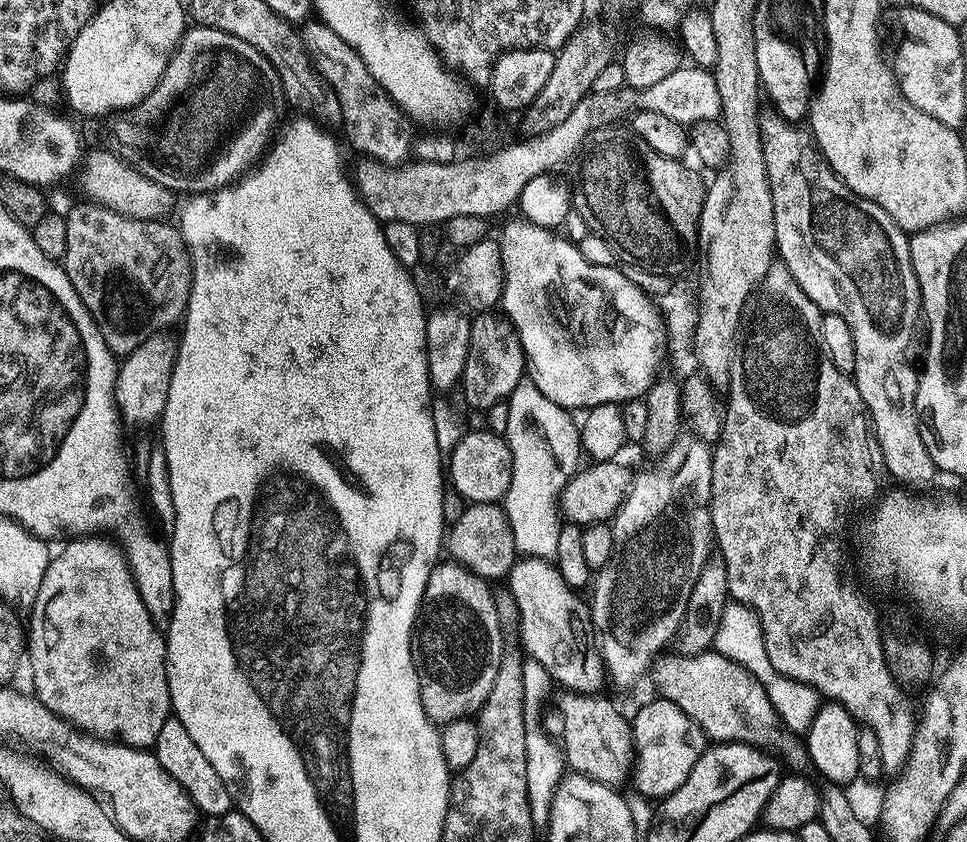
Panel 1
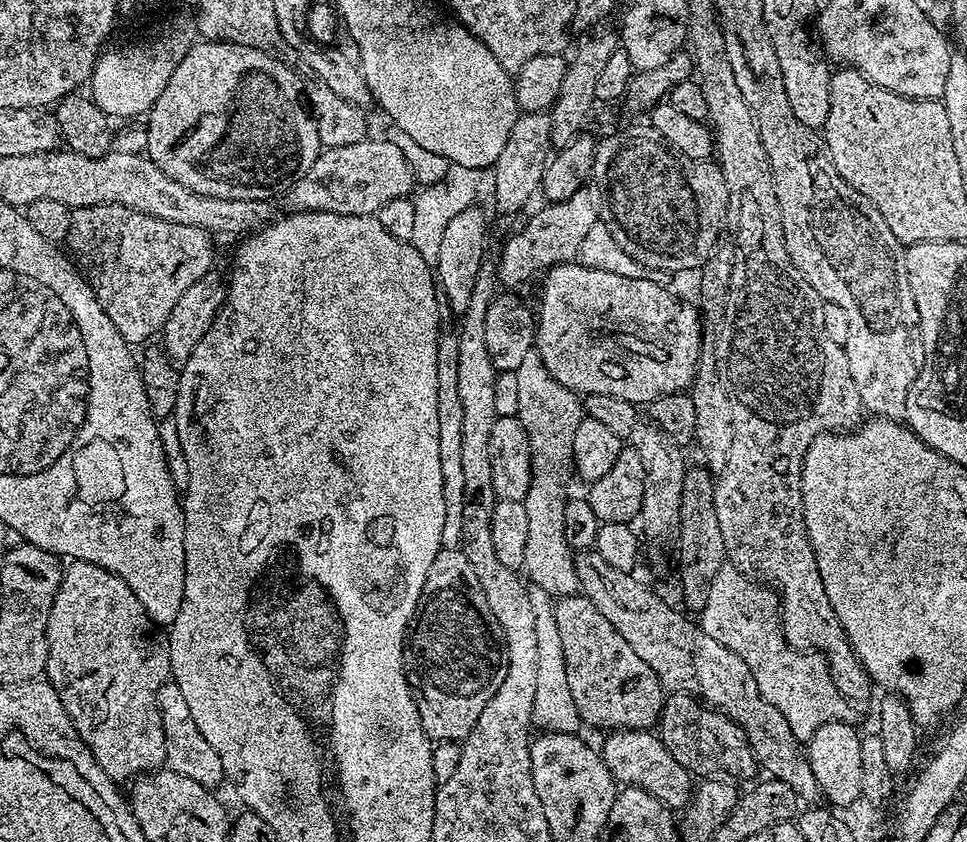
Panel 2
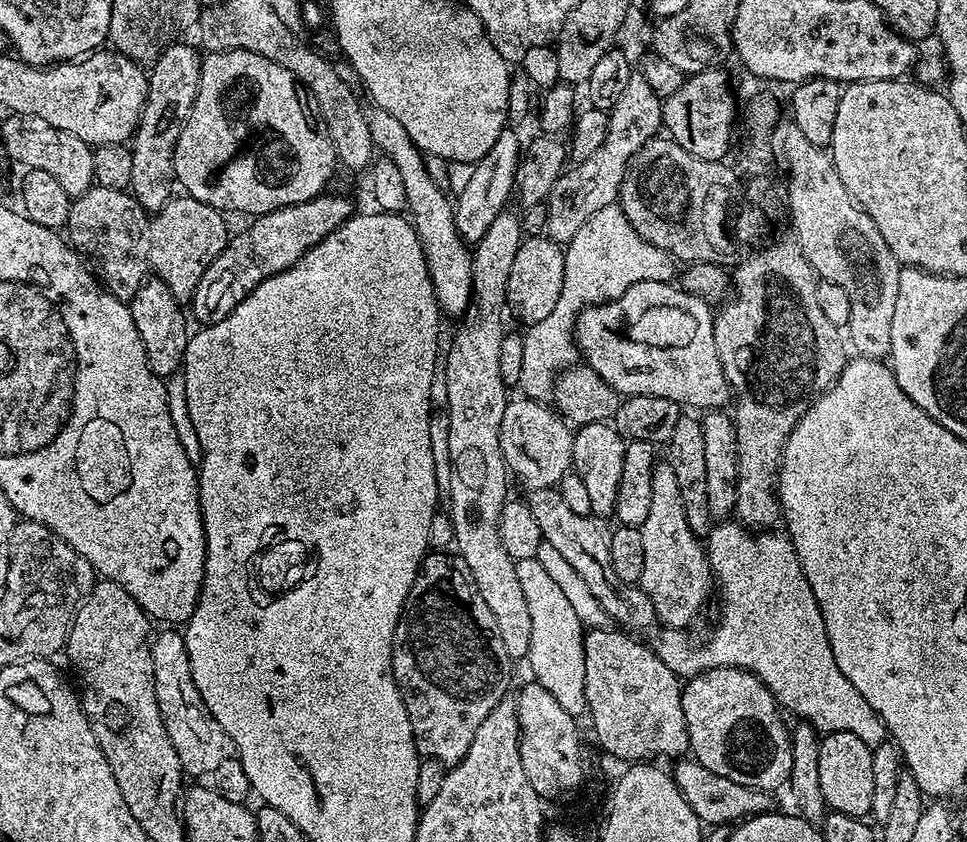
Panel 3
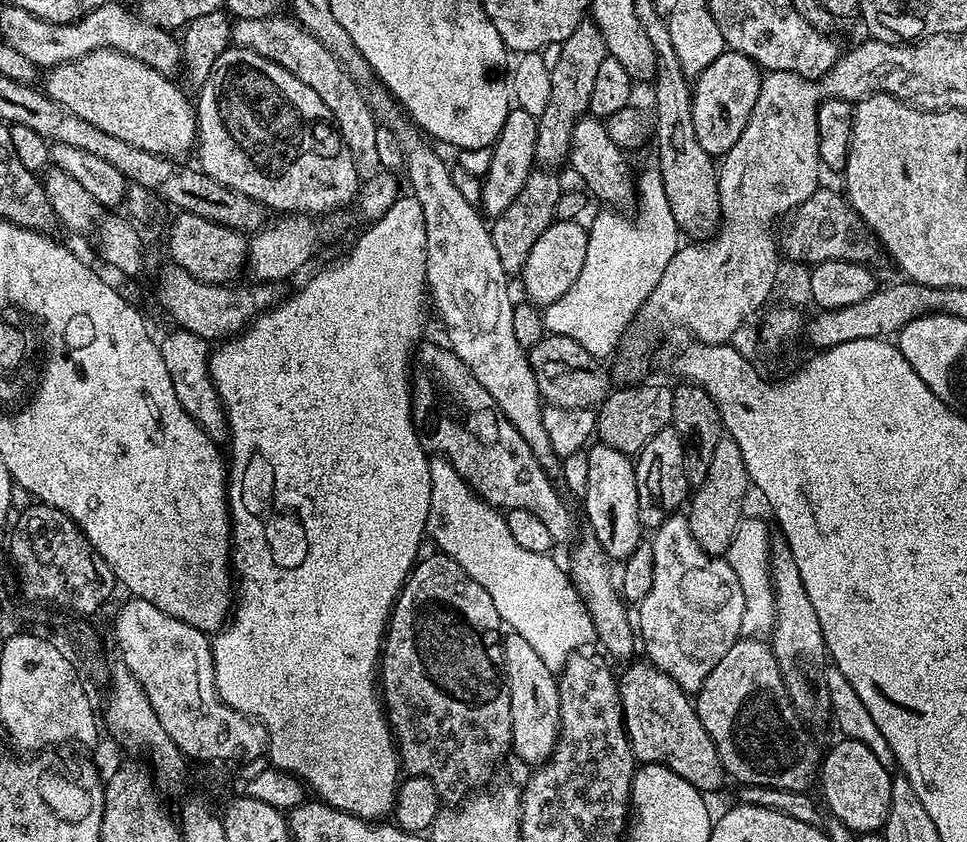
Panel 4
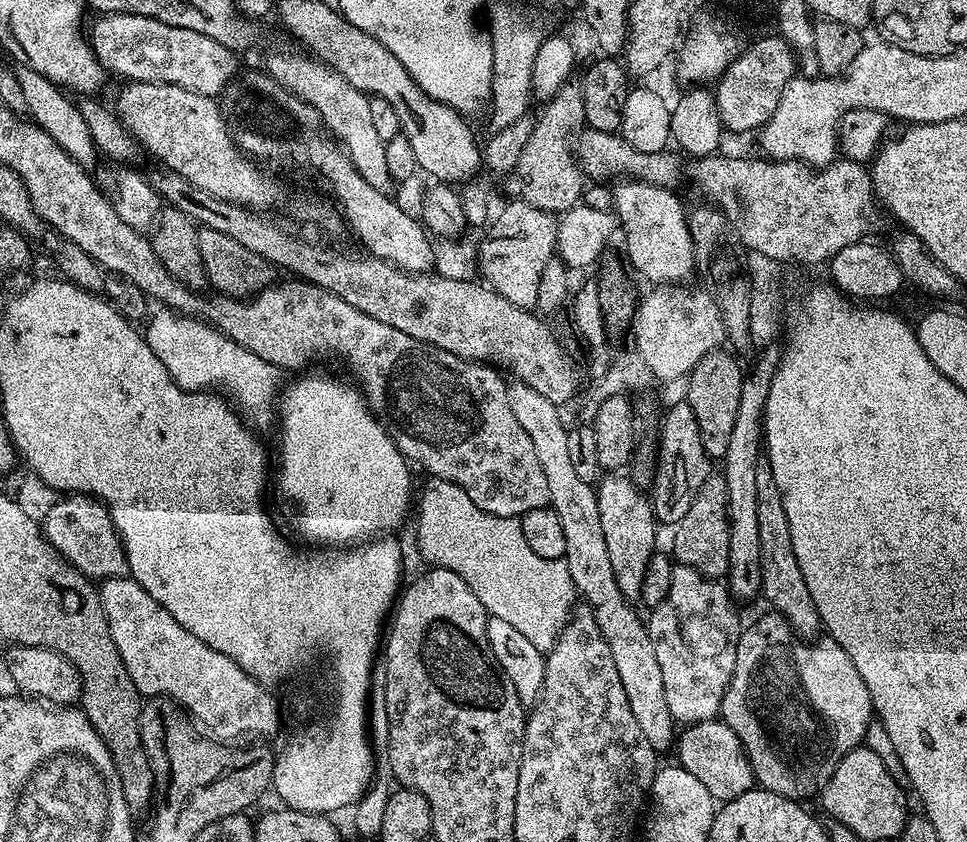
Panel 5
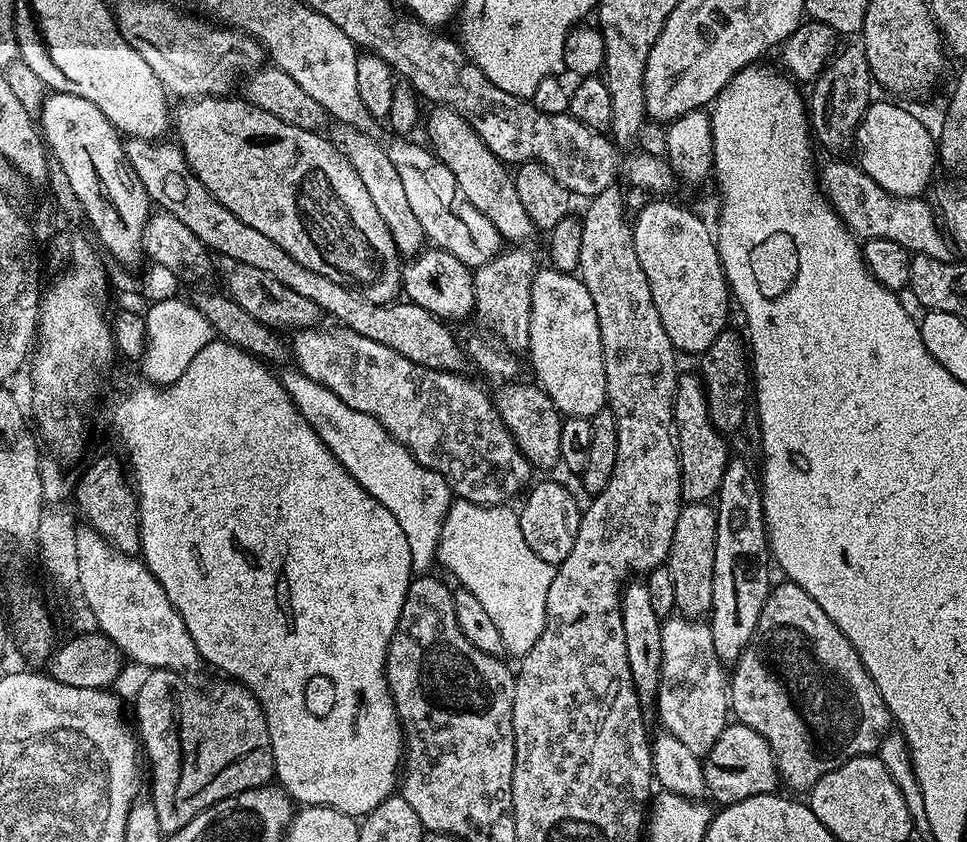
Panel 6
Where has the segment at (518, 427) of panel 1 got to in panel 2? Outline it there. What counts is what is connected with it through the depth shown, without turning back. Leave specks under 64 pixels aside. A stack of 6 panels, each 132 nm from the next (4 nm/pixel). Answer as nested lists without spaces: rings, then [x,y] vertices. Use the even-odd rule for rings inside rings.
[[[539,351],[528,352],[515,372],[518,374],[518,417],[528,432],[529,446],[534,450],[531,453],[532,484],[523,498],[530,521],[523,571],[526,576],[528,572],[527,579],[535,587],[546,590],[553,598],[574,596],[578,592],[576,562],[564,533],[564,483],[574,472],[574,430],[582,418],[582,404],[573,389],[563,388],[552,379]]]

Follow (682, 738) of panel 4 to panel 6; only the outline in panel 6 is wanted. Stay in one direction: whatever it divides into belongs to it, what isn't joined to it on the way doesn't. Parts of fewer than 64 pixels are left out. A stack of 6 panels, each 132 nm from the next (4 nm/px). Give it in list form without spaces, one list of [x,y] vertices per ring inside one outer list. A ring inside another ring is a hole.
[[[739,722],[729,723],[714,742],[713,748],[703,757],[704,781],[708,787],[707,795],[717,800],[717,805],[727,806],[734,802],[742,802],[751,796],[766,796],[777,791],[776,784],[781,783],[780,773],[776,771],[776,759],[762,734],[750,730],[750,726]]]

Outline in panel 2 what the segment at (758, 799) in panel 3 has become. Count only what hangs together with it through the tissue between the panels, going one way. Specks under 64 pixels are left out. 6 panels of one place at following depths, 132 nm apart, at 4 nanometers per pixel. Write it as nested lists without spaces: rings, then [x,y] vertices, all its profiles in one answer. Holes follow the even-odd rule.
[[[612,730],[607,733],[602,747],[604,765],[612,771],[613,777],[619,778],[628,786],[645,788],[654,798],[658,798],[673,810],[688,807],[694,791],[694,777],[674,759],[674,754],[666,750],[659,735],[652,730]]]

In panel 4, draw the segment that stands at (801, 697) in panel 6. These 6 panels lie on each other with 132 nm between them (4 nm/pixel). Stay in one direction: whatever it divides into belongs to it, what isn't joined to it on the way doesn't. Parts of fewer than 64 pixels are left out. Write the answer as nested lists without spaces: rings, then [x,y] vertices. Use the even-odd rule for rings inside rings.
[[[741,638],[722,658],[709,677],[695,693],[696,713],[706,726],[706,734],[718,750],[725,773],[738,780],[741,785],[776,787],[778,790],[800,791],[807,793],[818,776],[818,756],[812,752],[800,752],[800,732],[796,729],[798,717],[787,696],[783,675],[771,647],[760,638]]]

